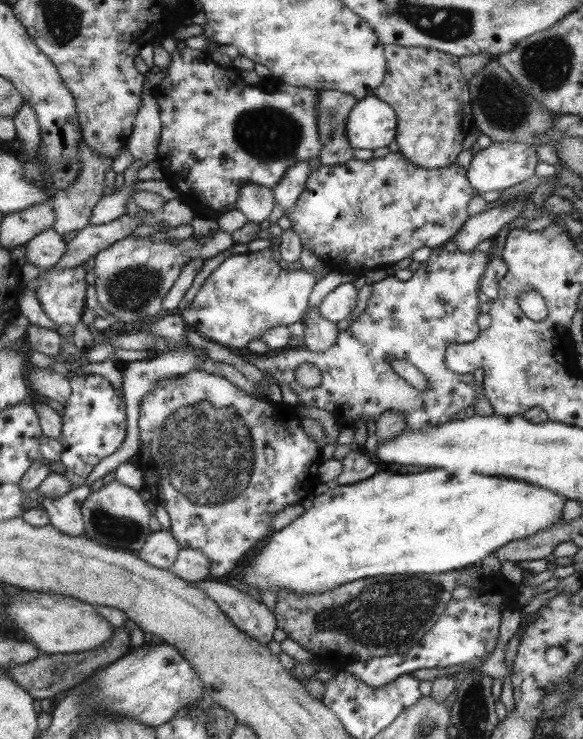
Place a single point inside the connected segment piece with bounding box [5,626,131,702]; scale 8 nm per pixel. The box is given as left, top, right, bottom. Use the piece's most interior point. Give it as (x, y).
(49, 674)

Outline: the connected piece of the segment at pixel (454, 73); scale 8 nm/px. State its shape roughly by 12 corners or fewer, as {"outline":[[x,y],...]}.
{"outline":[[385,46],[373,96],[397,110],[399,152],[455,164],[473,128],[459,58]]}

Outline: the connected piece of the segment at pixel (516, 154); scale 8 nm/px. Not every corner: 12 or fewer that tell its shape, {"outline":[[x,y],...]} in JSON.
{"outline":[[493,142],[473,154],[467,182],[477,194],[535,174],[533,144]]}

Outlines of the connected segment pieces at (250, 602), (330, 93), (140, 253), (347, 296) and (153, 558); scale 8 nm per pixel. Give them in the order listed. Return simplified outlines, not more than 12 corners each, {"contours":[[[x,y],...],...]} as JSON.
{"contours":[[[195,582],[259,644],[273,640],[275,612],[231,584]],[[317,94],[315,124],[321,166],[353,158],[347,118],[357,98]],[[221,230],[179,244],[123,238],[93,258],[97,304],[123,324],[165,314],[193,260],[233,246]],[[339,284],[317,306],[339,324],[357,306],[353,284]],[[169,530],[149,534],[137,554],[155,568],[169,570],[181,546]]]}

